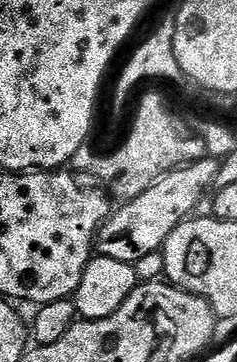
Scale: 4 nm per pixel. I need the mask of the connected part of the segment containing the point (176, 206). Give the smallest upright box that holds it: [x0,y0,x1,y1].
[95,157,221,265]

